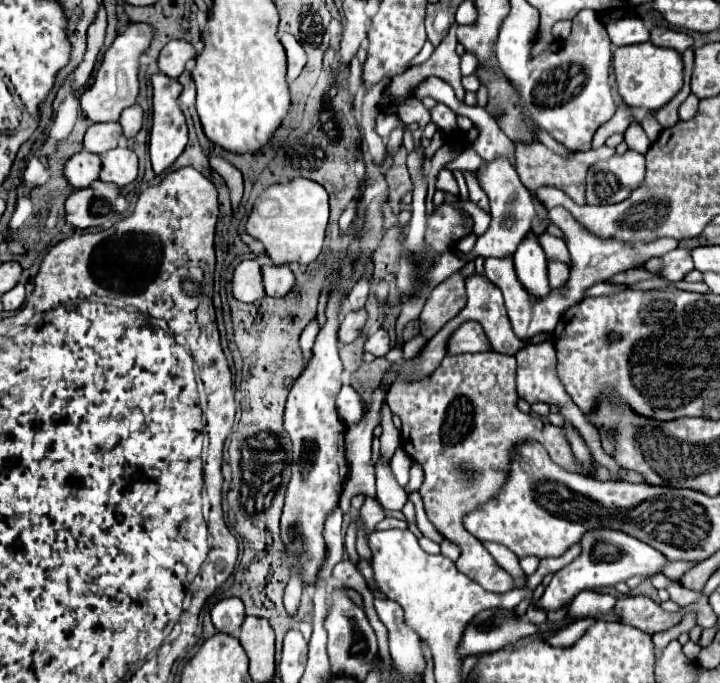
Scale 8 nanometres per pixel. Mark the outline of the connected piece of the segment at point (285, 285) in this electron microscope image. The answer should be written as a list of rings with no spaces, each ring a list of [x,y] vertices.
[[[262,266],[262,278],[266,294],[272,298],[286,296],[296,284],[296,276],[288,266]]]

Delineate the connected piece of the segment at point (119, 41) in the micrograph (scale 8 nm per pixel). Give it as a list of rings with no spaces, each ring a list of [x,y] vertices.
[[[134,22],[122,34],[118,34],[114,44],[104,54],[94,84],[80,96],[80,106],[86,118],[90,118],[92,122],[116,122],[122,110],[136,102],[136,96],[140,92],[140,82],[138,82],[140,56],[150,48],[152,38],[154,38],[154,28],[146,22]]]

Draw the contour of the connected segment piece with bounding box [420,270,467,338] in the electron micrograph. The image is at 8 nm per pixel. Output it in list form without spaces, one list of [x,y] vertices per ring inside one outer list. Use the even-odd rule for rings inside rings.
[[[462,272],[436,284],[420,314],[420,334],[432,338],[450,318],[454,318],[467,302],[465,279]]]

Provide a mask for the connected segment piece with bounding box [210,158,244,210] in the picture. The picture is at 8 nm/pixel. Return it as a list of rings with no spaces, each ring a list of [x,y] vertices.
[[[210,158],[210,166],[224,178],[228,190],[230,190],[230,198],[232,198],[232,208],[238,210],[240,206],[240,200],[242,200],[242,174],[238,168],[234,168],[232,164],[228,164],[226,160],[222,158]]]

